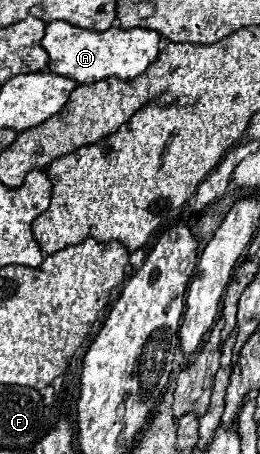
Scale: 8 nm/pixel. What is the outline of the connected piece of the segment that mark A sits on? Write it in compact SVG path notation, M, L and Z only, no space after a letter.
M54 21L46 25L46 33L40 43L50 57L48 61L50 73L58 73L74 79L80 85L88 85L104 77L132 79L140 75L152 61L156 61L160 51L158 41L160 41L160 35L156 31L142 29L142 27L136 27L130 31L112 27L110 31L98 33L98 31L70 27L64 21Z

